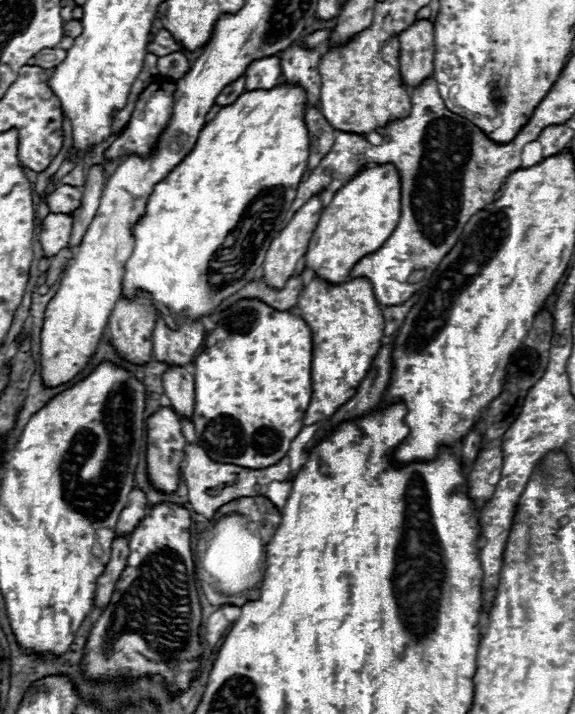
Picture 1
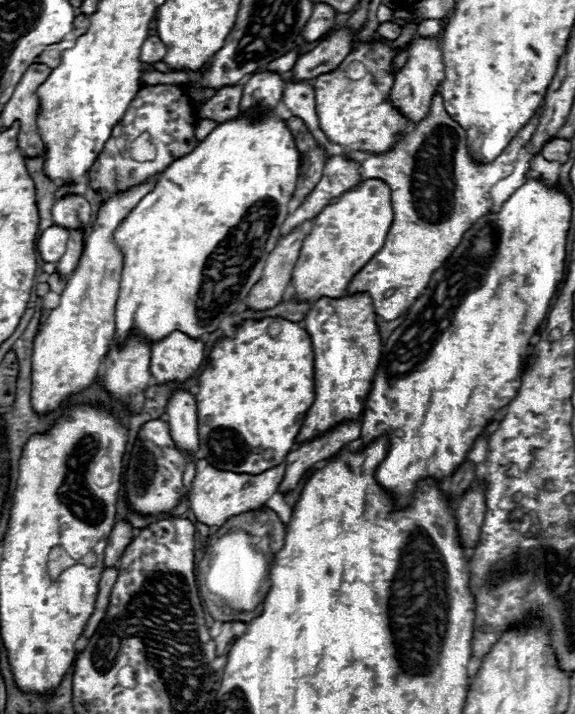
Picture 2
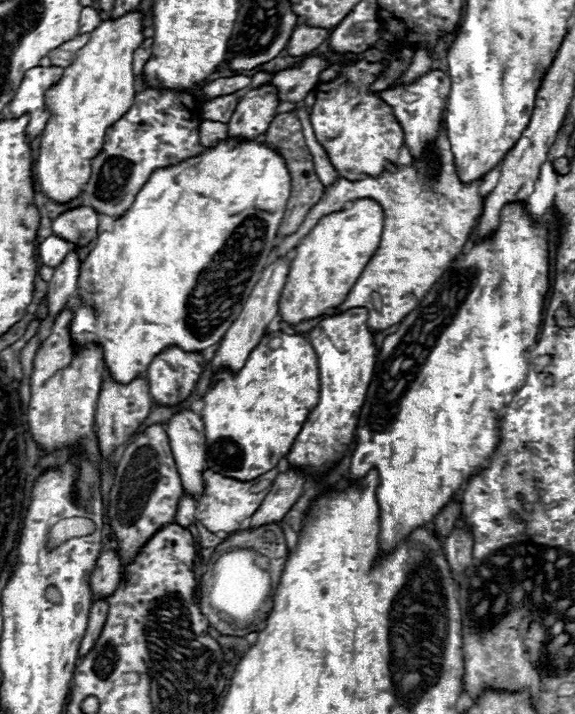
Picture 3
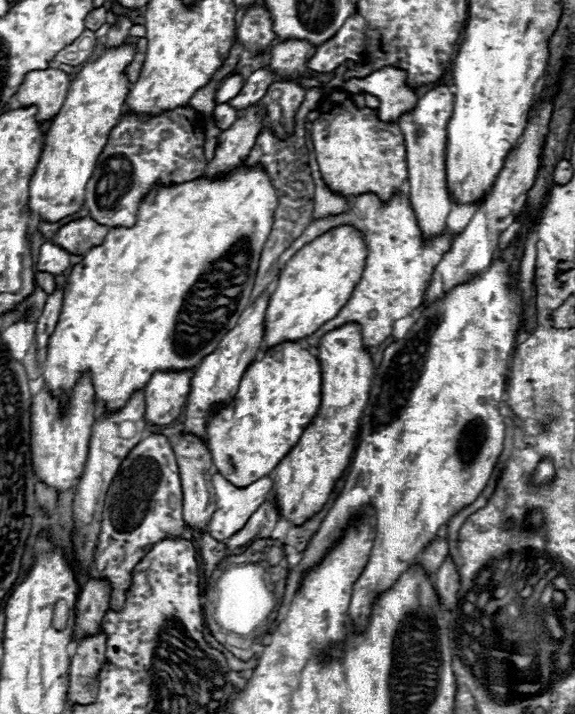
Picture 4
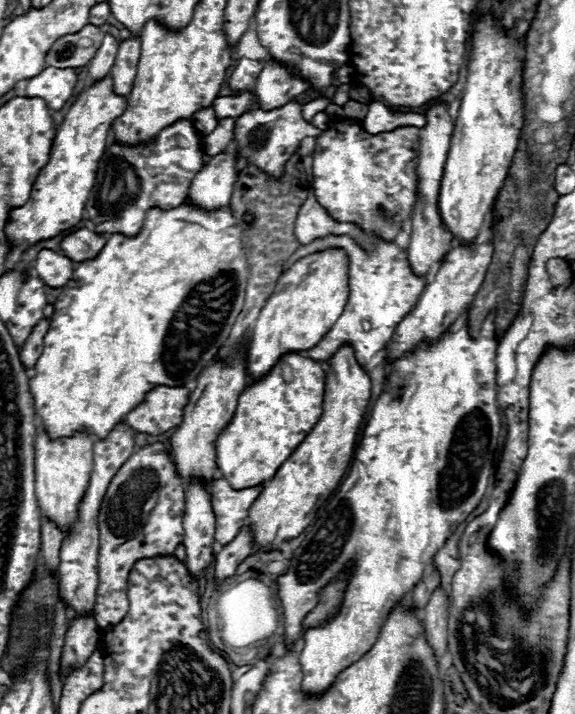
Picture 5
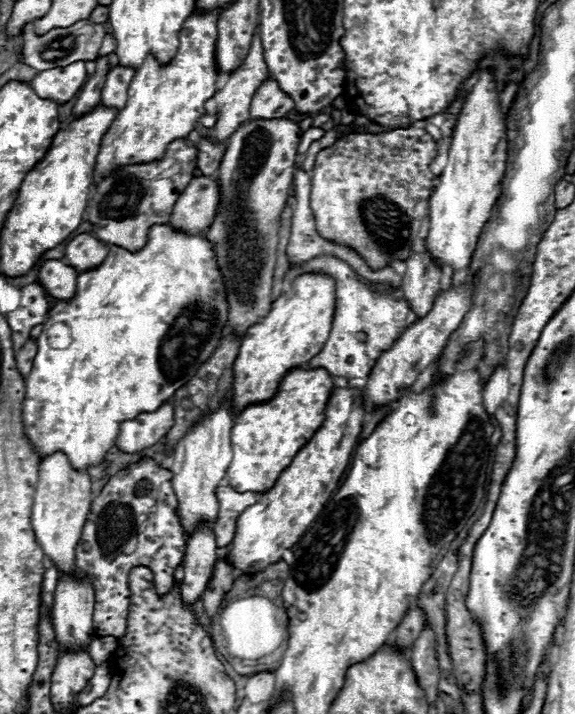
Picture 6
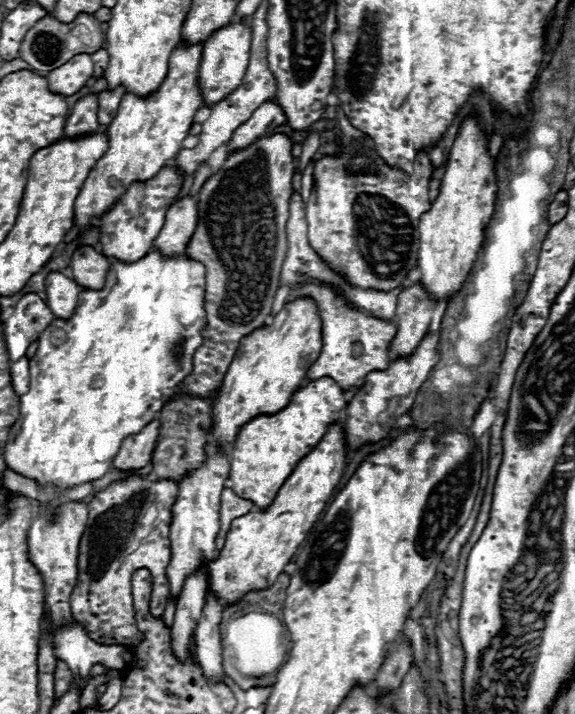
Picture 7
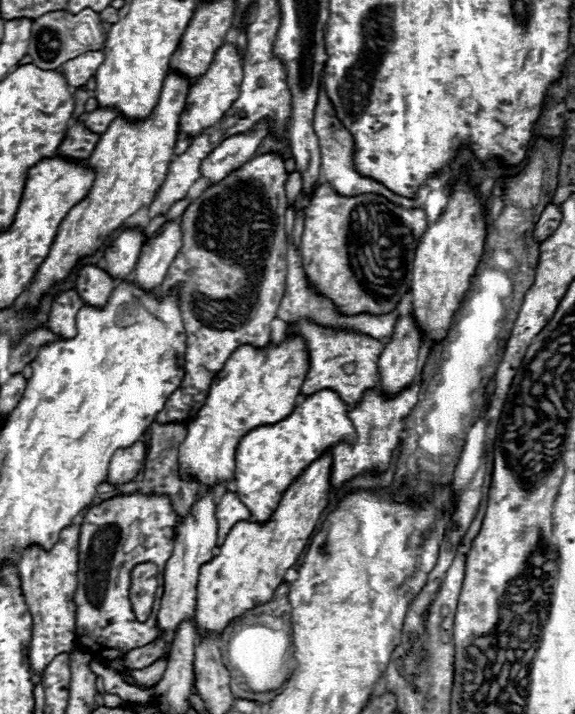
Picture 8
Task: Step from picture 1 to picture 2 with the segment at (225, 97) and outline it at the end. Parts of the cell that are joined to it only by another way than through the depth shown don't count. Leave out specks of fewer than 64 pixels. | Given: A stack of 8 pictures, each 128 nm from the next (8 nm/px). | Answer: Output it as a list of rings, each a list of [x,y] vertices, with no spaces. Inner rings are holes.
[[[242,84],[226,86],[226,88],[218,90],[218,92],[202,106],[200,116],[202,116],[202,118],[210,118],[210,120],[214,120],[214,122],[230,120],[230,118],[238,116],[238,112],[240,112],[240,98],[242,98]]]

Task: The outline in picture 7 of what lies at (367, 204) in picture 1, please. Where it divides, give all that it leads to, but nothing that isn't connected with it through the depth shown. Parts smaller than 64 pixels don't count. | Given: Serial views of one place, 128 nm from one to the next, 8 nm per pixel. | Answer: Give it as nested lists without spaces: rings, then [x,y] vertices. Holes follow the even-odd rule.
[[[310,296],[288,302],[278,314],[272,316],[270,324],[256,328],[240,340],[238,352],[224,376],[222,390],[214,400],[212,408],[212,432],[210,440],[226,446],[236,440],[238,428],[262,412],[278,412],[290,400],[290,392],[306,382],[310,364],[320,356],[322,350],[322,318],[316,302]]]

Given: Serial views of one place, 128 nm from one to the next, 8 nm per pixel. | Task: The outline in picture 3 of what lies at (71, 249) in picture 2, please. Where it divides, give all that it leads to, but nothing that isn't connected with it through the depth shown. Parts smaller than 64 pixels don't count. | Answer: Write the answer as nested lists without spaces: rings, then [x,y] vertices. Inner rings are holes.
[[[72,249],[64,262],[58,268],[54,268],[54,276],[48,282],[48,310],[52,318],[66,306],[66,300],[74,296],[78,288],[81,264],[77,249]]]

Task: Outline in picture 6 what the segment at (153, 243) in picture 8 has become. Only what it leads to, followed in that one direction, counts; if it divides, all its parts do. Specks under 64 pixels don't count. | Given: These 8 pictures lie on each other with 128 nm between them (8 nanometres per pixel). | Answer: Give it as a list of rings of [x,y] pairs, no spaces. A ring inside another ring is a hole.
[[[196,176],[190,180],[178,204],[174,204],[174,212],[170,216],[170,224],[178,224],[182,232],[202,232],[206,230],[218,210],[220,204],[220,186],[216,176]]]

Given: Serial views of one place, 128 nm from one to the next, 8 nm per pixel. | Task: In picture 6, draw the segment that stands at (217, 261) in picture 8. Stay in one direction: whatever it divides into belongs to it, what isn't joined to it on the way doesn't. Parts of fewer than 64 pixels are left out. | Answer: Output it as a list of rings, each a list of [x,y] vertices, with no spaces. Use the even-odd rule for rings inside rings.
[[[290,118],[248,120],[240,124],[236,132],[228,138],[228,148],[216,174],[220,180],[222,200],[214,222],[206,230],[206,238],[216,244],[216,258],[226,284],[226,300],[230,306],[226,328],[236,330],[240,336],[246,332],[246,328],[256,324],[260,316],[266,316],[266,312],[270,310],[270,290],[278,248],[278,216],[286,204],[288,194],[292,192],[290,186],[294,180],[294,158],[298,144],[300,124]]]

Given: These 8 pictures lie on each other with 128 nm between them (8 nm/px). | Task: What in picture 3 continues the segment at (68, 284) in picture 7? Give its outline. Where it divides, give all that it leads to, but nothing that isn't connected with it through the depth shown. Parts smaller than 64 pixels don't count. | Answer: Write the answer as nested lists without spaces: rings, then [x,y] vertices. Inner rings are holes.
[[[54,234],[48,236],[48,238],[44,238],[40,242],[40,246],[38,246],[42,264],[44,266],[52,266],[52,268],[58,266],[64,260],[64,256],[68,254],[68,250],[70,250],[70,242],[66,242],[64,238],[58,238]]]

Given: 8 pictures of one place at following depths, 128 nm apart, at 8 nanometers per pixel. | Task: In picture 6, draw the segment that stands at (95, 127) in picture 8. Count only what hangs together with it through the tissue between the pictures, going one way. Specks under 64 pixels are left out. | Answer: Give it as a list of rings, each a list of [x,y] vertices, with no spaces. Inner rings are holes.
[[[116,66],[108,72],[106,84],[102,88],[102,102],[110,104],[112,108],[122,110],[126,104],[126,90],[130,80],[134,78],[134,68],[130,66]]]

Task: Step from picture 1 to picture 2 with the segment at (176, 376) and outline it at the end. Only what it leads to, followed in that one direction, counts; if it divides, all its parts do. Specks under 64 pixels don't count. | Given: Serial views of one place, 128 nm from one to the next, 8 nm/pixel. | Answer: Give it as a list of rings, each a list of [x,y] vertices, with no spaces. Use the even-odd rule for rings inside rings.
[[[174,390],[168,406],[168,424],[174,436],[174,442],[184,452],[198,450],[198,416],[196,416],[196,400],[188,390]]]

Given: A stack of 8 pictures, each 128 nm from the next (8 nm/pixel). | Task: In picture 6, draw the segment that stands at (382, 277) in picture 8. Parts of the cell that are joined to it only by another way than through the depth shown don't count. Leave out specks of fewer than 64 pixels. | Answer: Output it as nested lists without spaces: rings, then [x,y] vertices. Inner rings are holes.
[[[416,126],[380,134],[346,134],[338,138],[332,146],[318,152],[310,176],[310,208],[314,212],[318,232],[330,240],[352,246],[372,268],[380,268],[394,258],[406,260],[412,252],[414,240],[418,238],[422,218],[428,212],[428,198],[436,178],[430,170],[430,162],[434,158],[434,138],[424,128]]]

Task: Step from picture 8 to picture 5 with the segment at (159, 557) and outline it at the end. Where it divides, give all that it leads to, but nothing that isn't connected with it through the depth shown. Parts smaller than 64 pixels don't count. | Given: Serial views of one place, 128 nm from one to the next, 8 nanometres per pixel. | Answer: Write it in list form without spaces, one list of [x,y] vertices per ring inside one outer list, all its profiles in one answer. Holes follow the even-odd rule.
[[[162,442],[142,446],[136,450],[116,472],[114,480],[110,482],[110,488],[106,490],[100,514],[98,514],[98,528],[100,528],[100,552],[98,552],[98,578],[100,584],[96,588],[96,606],[94,606],[94,618],[98,620],[98,626],[110,628],[110,624],[118,624],[126,612],[128,612],[128,596],[126,596],[126,580],[132,570],[132,566],[140,558],[150,558],[150,556],[164,556],[164,554],[174,554],[176,546],[184,538],[184,528],[182,528],[182,516],[184,516],[184,488],[182,480],[178,478],[176,466]]]

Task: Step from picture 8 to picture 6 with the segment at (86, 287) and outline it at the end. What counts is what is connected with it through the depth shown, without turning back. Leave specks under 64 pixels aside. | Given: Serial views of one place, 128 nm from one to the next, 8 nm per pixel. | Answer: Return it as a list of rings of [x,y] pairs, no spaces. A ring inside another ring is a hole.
[[[80,234],[68,242],[64,260],[68,264],[74,264],[78,272],[84,272],[86,268],[96,268],[98,264],[102,264],[102,260],[106,258],[106,252],[108,252],[108,246],[96,240],[92,234]]]

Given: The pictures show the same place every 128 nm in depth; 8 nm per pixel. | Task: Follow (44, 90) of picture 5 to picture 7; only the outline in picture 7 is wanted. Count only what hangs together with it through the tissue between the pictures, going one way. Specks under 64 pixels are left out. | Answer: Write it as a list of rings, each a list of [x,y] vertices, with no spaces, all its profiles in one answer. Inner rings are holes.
[[[78,54],[62,68],[56,68],[46,74],[48,80],[48,90],[54,94],[62,96],[72,96],[76,94],[82,86],[86,86],[86,80],[92,76],[92,58],[90,54]]]

